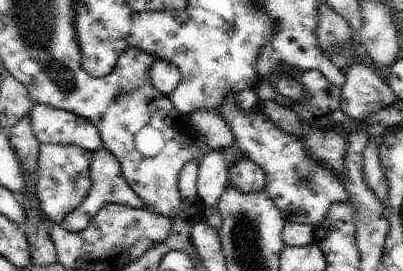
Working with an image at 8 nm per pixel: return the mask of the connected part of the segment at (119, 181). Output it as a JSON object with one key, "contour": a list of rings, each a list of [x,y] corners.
{"contour":[[[103,148],[93,152],[90,177],[92,179],[92,189],[89,195],[83,200],[79,208],[74,209],[61,222],[61,227],[68,232],[83,231],[89,225],[91,219],[95,217],[97,211],[107,203],[117,203],[132,208],[145,208],[143,200],[126,184],[126,179],[123,177],[119,161],[107,149]]]}

